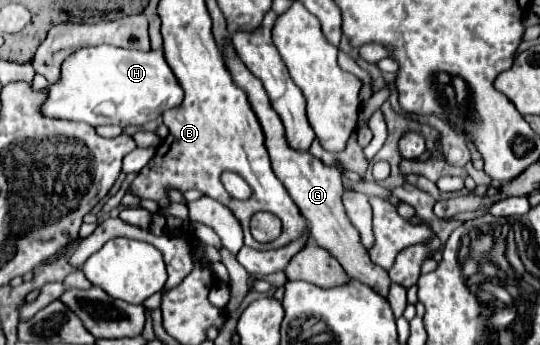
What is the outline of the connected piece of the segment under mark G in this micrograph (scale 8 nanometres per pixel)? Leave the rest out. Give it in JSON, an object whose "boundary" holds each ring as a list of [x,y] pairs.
{"boundary":[[[233,45],[227,47],[227,67],[235,79],[235,83],[239,87],[243,87],[243,91],[247,93],[247,97],[251,99],[251,107],[253,111],[257,113],[259,117],[259,123],[263,127],[263,133],[265,133],[265,147],[269,151],[269,157],[275,175],[277,179],[285,185],[285,189],[289,191],[291,199],[297,203],[301,215],[307,219],[307,225],[309,225],[309,231],[313,235],[313,241],[327,249],[341,265],[343,269],[347,271],[347,275],[355,281],[361,281],[365,285],[369,285],[373,291],[377,291],[379,295],[385,295],[389,293],[389,287],[391,287],[391,279],[387,275],[385,269],[381,269],[379,265],[371,263],[369,255],[367,255],[367,249],[363,247],[361,243],[361,237],[359,237],[359,231],[353,227],[353,223],[349,221],[347,213],[345,213],[345,207],[341,203],[341,195],[343,195],[343,185],[341,185],[341,173],[333,167],[327,167],[323,165],[319,159],[315,159],[311,153],[301,153],[301,151],[295,151],[287,145],[285,141],[285,129],[281,125],[281,119],[279,115],[271,109],[269,105],[269,97],[261,85],[261,81],[257,77],[251,75],[251,71],[247,71],[247,67],[239,61]]]}

